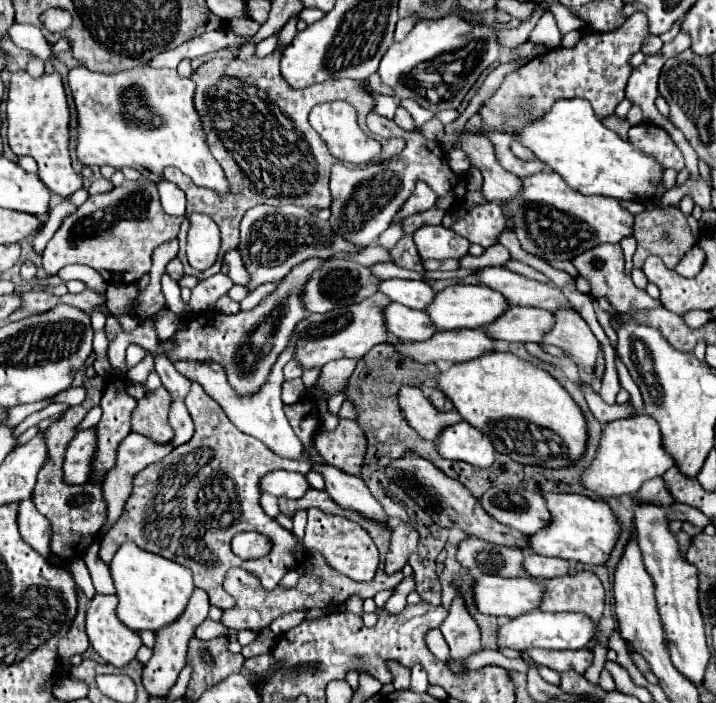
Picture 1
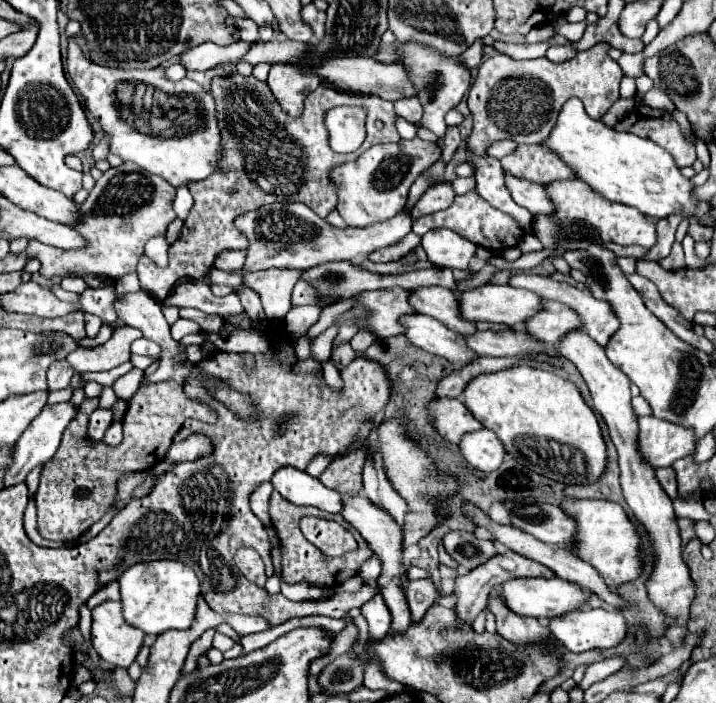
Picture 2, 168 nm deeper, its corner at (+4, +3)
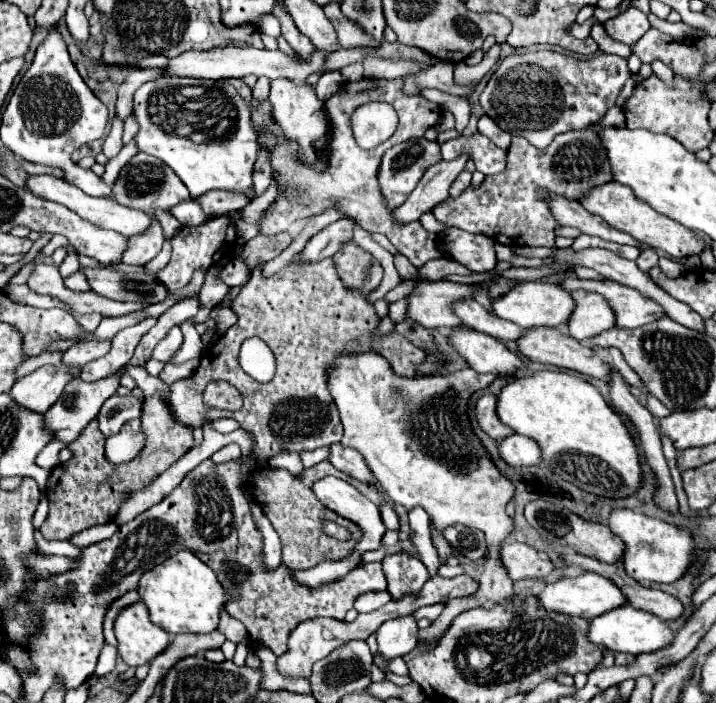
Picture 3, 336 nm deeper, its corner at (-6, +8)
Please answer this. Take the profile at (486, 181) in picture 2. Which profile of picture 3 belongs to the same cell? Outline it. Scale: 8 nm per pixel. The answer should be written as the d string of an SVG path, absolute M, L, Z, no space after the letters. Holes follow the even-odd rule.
M478 132L469 138L458 137L442 143L440 153L444 161L456 159L460 153L468 153L476 163L476 169L484 175L496 175L506 167L506 151Z

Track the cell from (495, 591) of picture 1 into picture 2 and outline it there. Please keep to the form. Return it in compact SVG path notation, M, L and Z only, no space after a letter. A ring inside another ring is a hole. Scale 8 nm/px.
M514 578L506 580L506 584L500 586L500 598L504 604L520 616L530 616L530 618L554 618L562 616L566 612L572 612L588 602L588 596L574 584L562 580L562 578Z

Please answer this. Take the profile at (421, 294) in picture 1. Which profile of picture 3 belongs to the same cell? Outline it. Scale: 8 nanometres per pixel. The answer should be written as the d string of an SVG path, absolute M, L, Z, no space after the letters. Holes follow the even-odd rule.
M474 299L458 301L454 305L454 313L460 317L462 323L470 325L472 329L476 329L480 333L496 337L500 341L516 341L516 339L520 339L526 333L526 329L518 327L516 323L508 323L508 321L500 319L494 311L484 309Z

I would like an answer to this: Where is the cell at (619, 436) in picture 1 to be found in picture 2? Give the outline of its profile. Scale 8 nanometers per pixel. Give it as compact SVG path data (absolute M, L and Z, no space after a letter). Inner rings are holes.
M656 416L638 418L638 448L652 468L666 468L696 450L694 432Z

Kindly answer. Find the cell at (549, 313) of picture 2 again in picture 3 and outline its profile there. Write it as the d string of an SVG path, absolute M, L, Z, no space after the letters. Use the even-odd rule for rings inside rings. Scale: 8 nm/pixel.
M572 291L572 297L576 301L576 309L564 331L576 341L592 339L616 325L614 311L602 295L594 291Z

